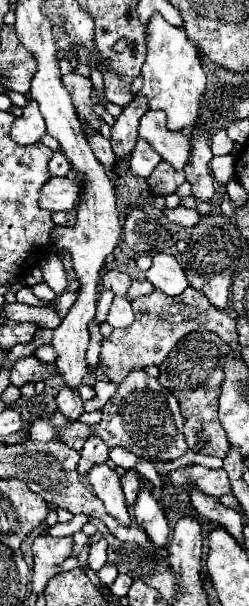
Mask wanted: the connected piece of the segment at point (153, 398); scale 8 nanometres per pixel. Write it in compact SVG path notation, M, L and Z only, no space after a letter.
M133 369L123 383L117 385L115 395L105 405L101 423L87 425L87 431L89 435L99 435L109 449L125 447L129 453L149 461L171 461L189 451L183 439L183 417L177 399L143 369Z

